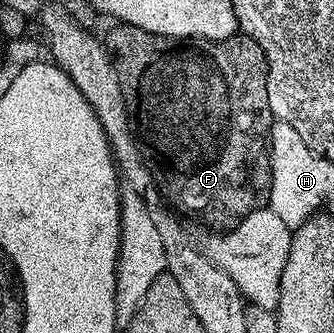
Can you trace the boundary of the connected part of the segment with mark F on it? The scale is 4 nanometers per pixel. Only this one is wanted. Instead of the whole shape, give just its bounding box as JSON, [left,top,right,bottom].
[105,22,273,230]

